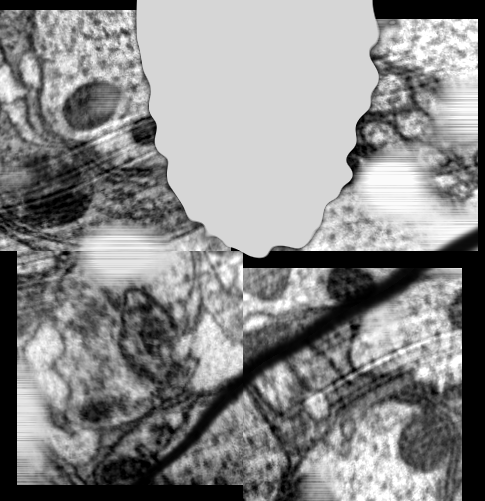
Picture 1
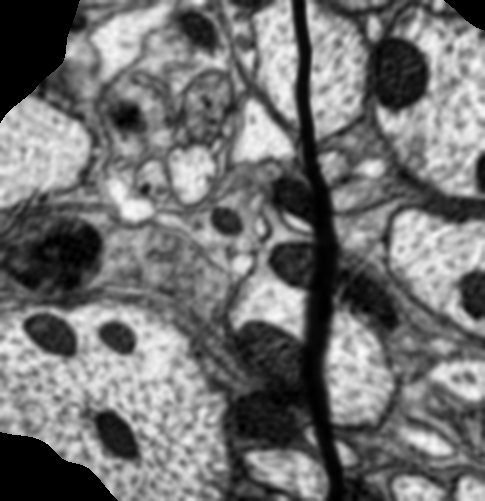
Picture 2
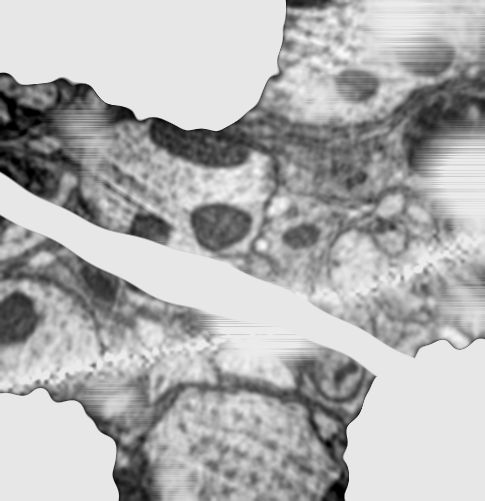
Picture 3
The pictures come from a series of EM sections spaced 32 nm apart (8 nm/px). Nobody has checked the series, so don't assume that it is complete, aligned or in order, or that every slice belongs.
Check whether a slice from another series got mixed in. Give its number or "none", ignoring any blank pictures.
none

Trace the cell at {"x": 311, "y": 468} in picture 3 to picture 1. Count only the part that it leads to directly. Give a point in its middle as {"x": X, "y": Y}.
{"x": 237, "y": 430}

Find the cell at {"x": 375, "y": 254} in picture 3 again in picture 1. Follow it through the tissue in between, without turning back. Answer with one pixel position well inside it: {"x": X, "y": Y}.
{"x": 166, "y": 273}

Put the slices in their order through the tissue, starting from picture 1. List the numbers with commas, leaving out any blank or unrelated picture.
1, 2, 3

